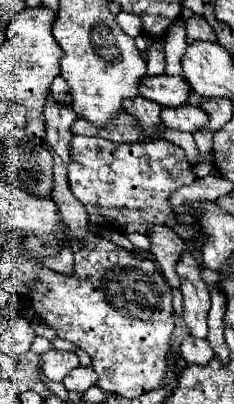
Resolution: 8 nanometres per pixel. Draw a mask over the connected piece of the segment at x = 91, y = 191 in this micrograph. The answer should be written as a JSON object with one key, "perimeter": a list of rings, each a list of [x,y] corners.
{"perimeter":[[[74,135],[70,151],[74,157],[74,163],[68,167],[70,191],[86,207],[90,223],[116,229],[122,235],[150,235],[152,227],[166,225],[186,241],[196,237],[196,227],[178,221],[178,215],[170,205],[170,195],[178,187],[196,179],[178,145],[162,139],[144,143],[112,143],[102,137]]]}

